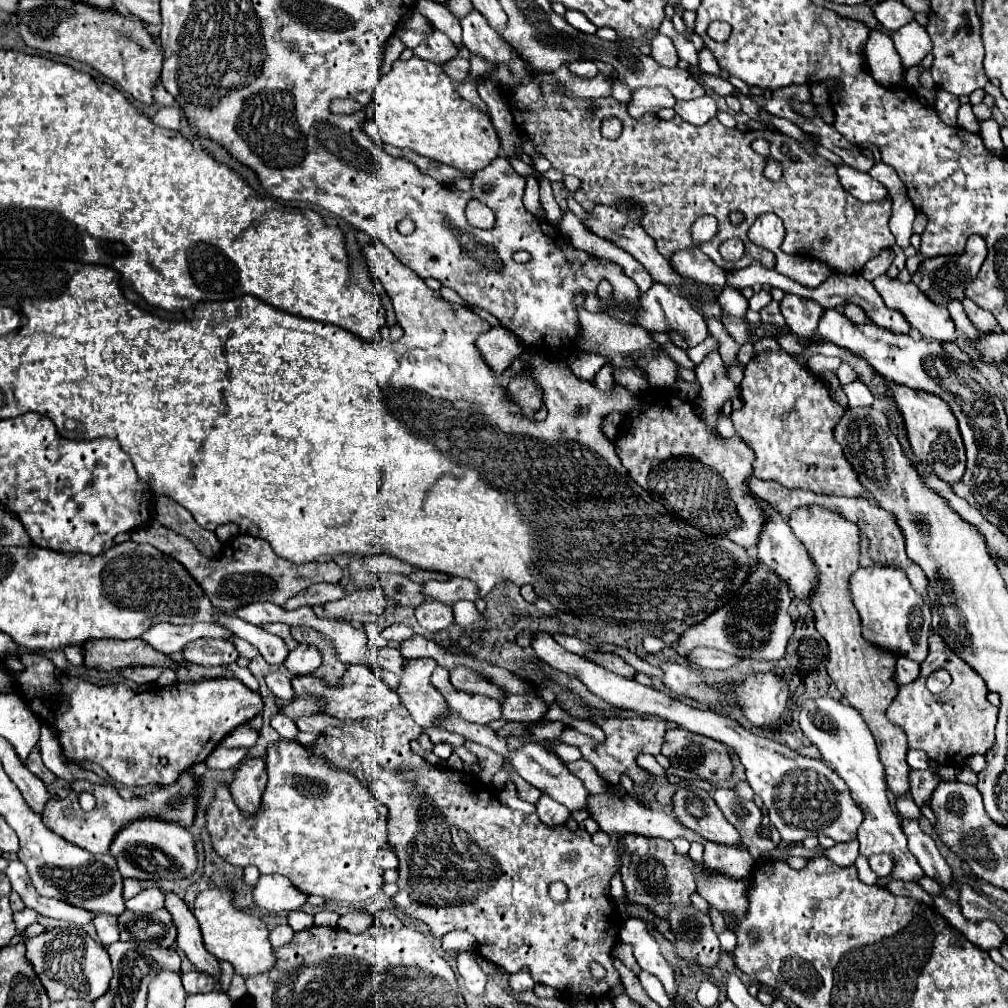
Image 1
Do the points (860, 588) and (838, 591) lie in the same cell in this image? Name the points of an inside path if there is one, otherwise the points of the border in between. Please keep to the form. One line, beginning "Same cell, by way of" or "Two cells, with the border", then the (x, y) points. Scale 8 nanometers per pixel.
Two cells, with the border (860, 567), (851, 576), (849, 588), (851, 591), (854, 607), (857, 609), (857, 612), (860, 616), (863, 638), (868, 642)

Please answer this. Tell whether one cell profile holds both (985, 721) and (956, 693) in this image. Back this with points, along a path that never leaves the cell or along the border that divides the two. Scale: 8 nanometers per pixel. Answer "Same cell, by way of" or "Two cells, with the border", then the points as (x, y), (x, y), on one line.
Same cell, by way of (971, 704)

